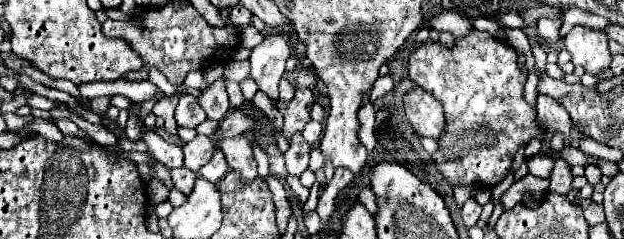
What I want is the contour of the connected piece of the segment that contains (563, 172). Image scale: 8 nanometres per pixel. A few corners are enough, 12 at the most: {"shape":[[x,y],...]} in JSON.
{"shape":[[556,159],[550,191],[566,195],[572,189],[568,163]]}

